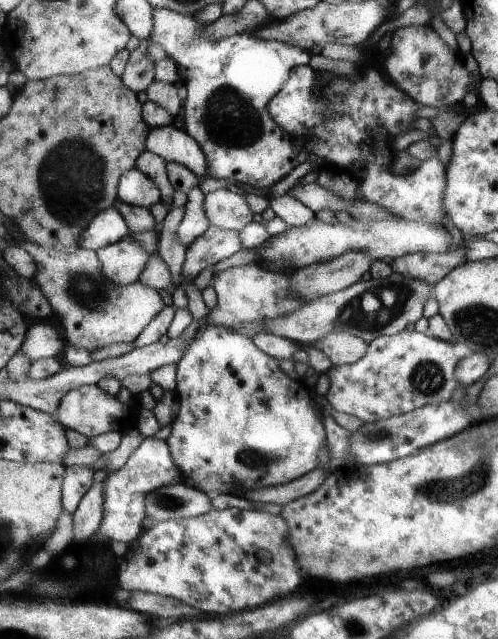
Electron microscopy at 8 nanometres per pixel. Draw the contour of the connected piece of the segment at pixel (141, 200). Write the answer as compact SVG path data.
M134 168L122 176L119 197L127 204L151 208L163 199L163 191L151 177Z

